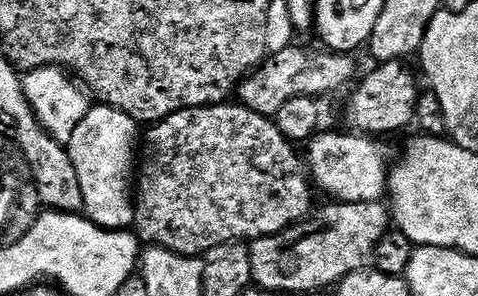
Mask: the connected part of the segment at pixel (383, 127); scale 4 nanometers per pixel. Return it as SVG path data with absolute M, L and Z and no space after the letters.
M400 60L375 65L375 70L362 83L359 81L353 87L354 95L346 106L346 122L351 131L362 136L394 134L415 121L420 88L414 85L414 76L405 66Z

